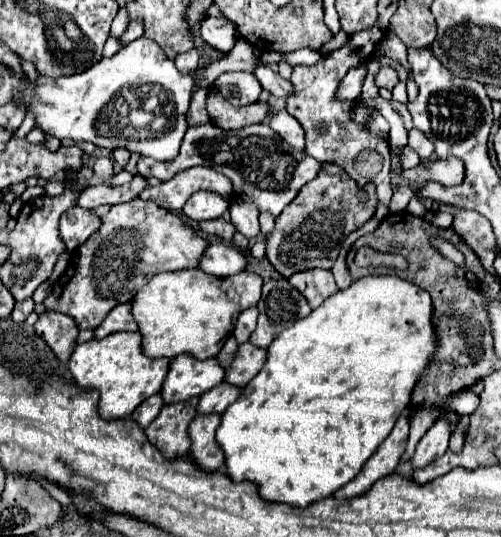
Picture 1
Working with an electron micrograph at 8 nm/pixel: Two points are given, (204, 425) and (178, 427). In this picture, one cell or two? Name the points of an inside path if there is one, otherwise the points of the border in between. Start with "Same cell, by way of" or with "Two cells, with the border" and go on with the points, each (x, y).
Two cells, with the border (189, 455), (190, 439), (188, 430), (190, 424), (192, 423), (192, 420), (196, 418), (196, 416), (199, 414)

